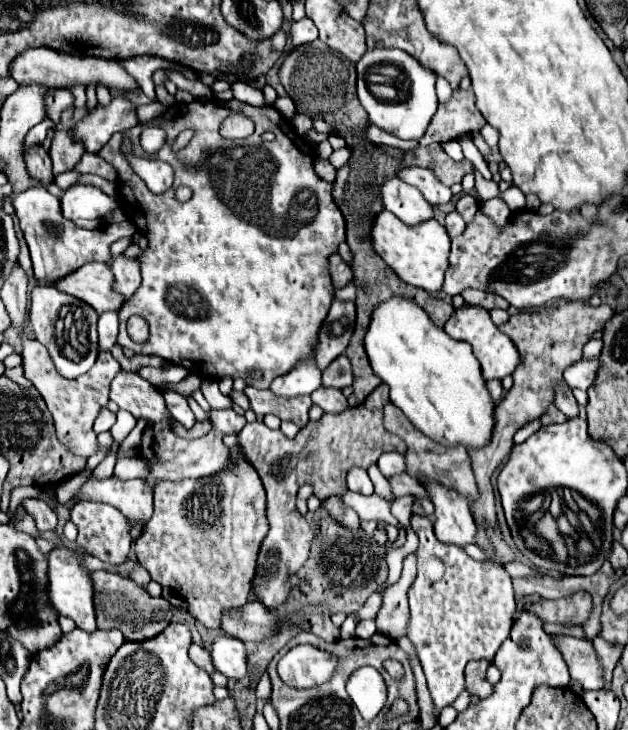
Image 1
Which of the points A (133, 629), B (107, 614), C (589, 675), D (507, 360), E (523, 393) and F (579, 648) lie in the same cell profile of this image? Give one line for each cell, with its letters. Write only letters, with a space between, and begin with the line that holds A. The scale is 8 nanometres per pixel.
A B
C F
D
E

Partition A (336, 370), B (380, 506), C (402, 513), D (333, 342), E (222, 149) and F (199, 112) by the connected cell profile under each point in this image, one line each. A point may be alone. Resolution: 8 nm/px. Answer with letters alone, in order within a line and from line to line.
A
B
C
D
E F

